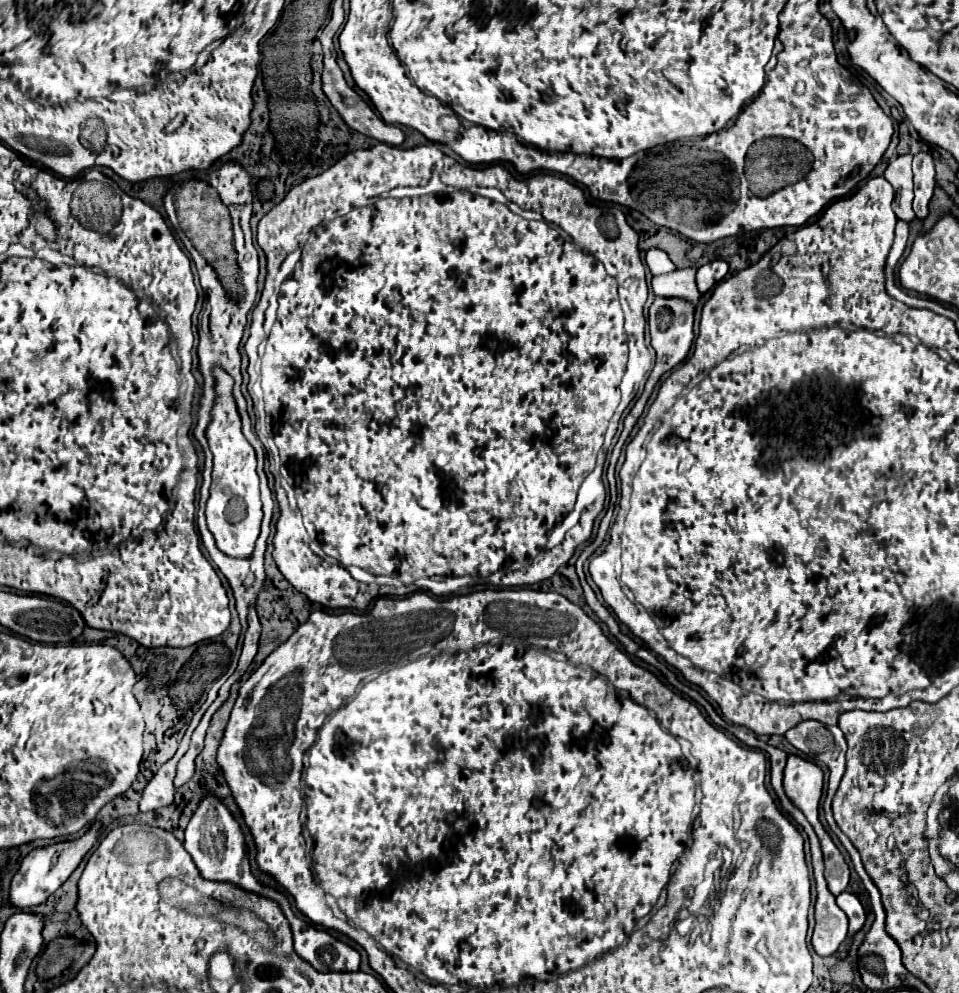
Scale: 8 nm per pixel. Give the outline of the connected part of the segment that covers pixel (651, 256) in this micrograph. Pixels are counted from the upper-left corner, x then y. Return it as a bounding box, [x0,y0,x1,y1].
[646,248,676,276]

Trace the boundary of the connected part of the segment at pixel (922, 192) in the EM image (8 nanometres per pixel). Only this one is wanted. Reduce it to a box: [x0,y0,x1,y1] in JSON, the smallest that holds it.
[912,152,936,218]

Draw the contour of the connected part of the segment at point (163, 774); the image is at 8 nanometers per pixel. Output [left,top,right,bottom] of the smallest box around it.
[140,730,194,812]

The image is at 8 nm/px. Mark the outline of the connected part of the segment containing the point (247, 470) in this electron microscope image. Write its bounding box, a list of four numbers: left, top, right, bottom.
[206,366,262,558]

